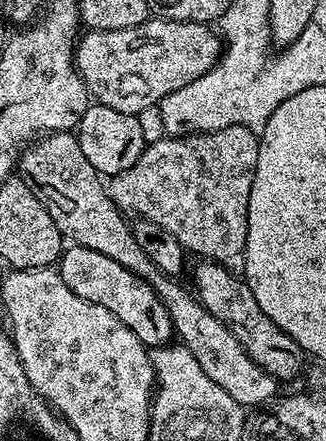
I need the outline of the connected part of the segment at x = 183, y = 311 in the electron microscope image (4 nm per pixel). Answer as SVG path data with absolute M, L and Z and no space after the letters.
M56 131L42 135L19 155L17 170L25 184L29 184L33 196L37 196L41 204L45 204L45 212L53 216L53 224L57 224L57 230L66 241L109 256L111 260L129 268L153 287L173 320L175 334L180 343L193 352L193 358L209 380L224 388L225 392L244 408L266 405L267 400L272 401L278 395L278 379L269 376L248 356L233 336L233 332L205 309L188 287L186 289L172 275L161 272L153 264L153 260L146 256L145 250L137 244L131 232L128 219L113 204L102 175L99 175L93 164L86 159L74 133Z

